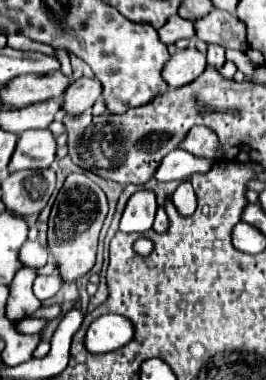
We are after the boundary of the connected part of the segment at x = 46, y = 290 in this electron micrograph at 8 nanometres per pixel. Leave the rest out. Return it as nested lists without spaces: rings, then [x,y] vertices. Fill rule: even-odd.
[[[38,276],[34,280],[32,290],[34,290],[34,296],[40,302],[44,302],[44,300],[52,298],[60,290],[60,286],[62,286],[62,278],[60,276]]]

